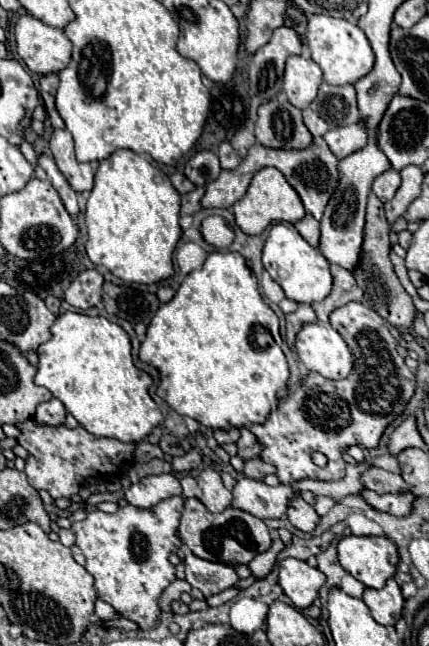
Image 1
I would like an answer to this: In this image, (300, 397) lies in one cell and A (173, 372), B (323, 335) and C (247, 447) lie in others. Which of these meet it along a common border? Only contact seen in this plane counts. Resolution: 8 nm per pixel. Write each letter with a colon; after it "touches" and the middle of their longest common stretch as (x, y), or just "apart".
A: touches (267, 416)
B: touches (348, 348)
C: touches (258, 440)

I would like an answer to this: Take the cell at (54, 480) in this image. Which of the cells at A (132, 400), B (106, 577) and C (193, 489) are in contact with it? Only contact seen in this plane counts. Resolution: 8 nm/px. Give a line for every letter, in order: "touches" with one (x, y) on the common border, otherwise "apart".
A: touches (106, 437)
B: apart
C: apart

